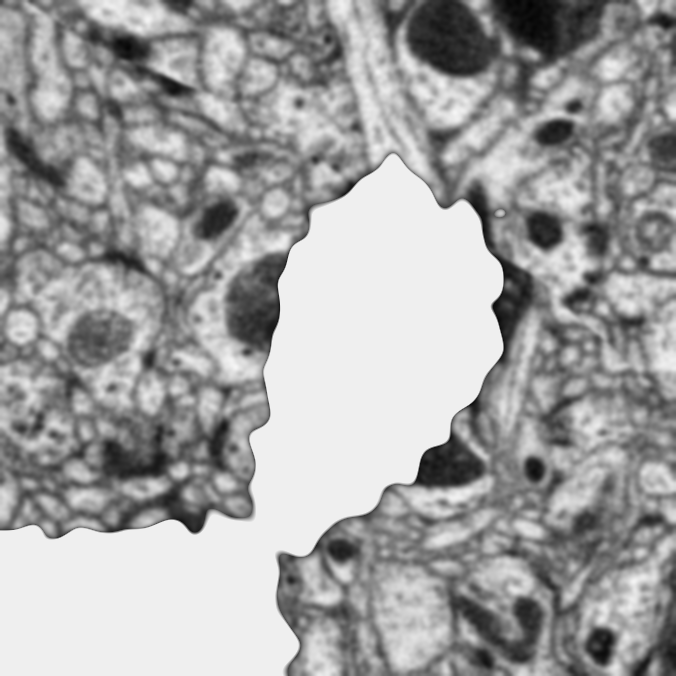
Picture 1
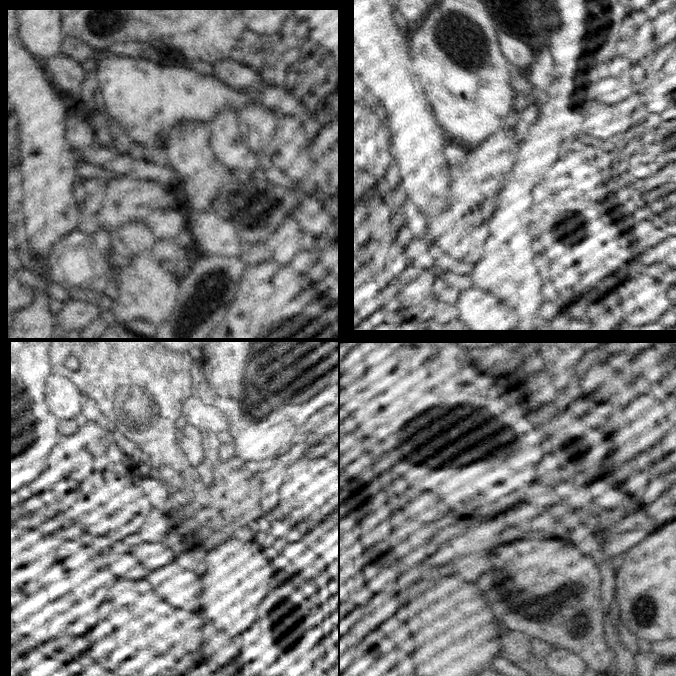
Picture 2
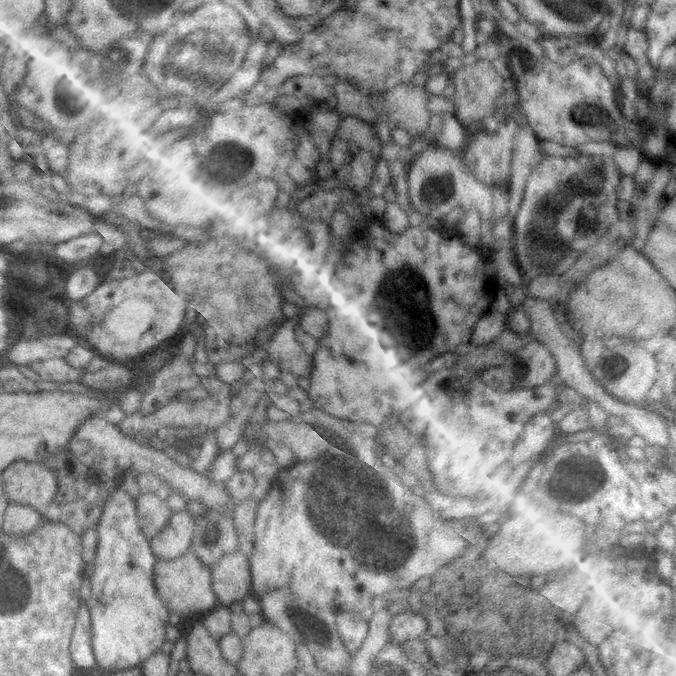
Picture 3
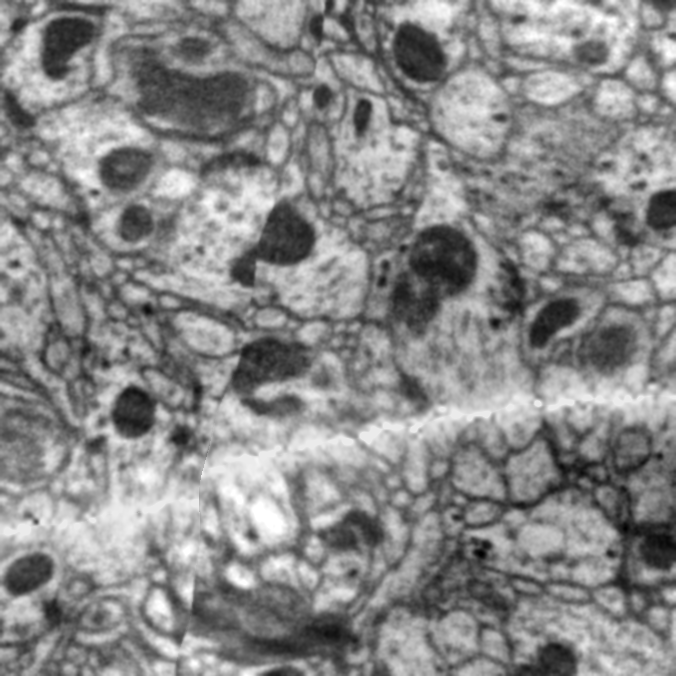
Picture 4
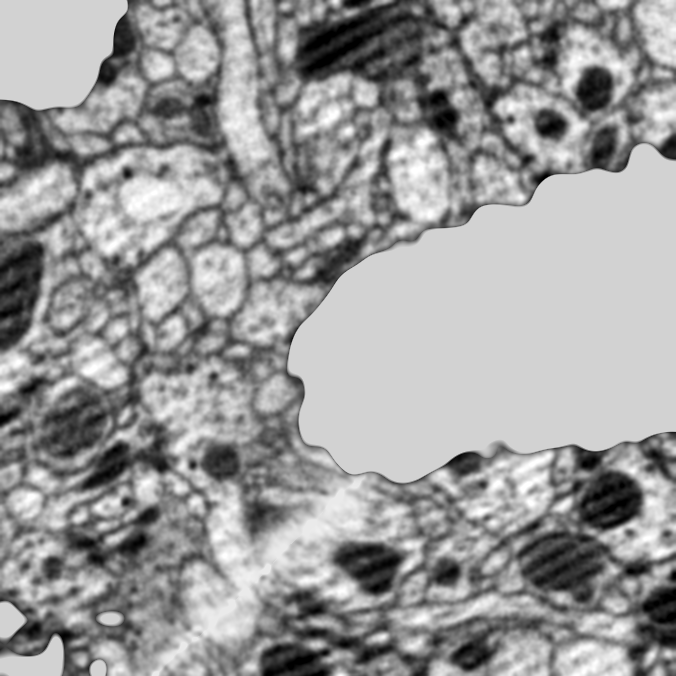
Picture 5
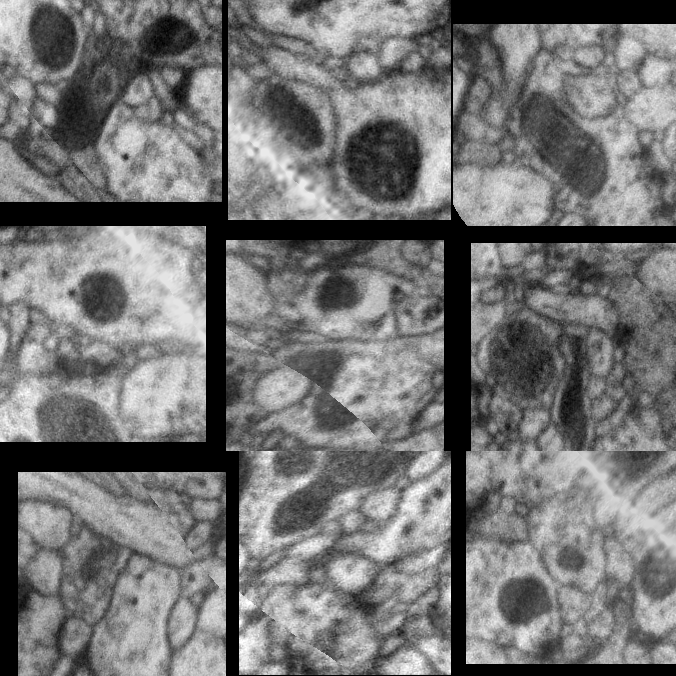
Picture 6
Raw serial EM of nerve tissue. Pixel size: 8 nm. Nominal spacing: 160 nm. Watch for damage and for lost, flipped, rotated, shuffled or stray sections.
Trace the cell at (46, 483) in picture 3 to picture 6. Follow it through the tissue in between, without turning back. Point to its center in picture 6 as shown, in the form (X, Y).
(47, 523)

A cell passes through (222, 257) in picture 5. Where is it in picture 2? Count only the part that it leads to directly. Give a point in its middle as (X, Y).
(226, 141)

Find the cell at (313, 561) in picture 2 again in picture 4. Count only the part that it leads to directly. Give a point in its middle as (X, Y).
(363, 71)

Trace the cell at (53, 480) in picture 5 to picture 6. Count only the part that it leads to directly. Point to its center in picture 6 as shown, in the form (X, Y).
(533, 421)

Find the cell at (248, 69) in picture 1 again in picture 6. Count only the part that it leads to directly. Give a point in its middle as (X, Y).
(182, 622)

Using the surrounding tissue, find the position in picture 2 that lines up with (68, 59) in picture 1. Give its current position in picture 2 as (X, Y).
(67, 141)

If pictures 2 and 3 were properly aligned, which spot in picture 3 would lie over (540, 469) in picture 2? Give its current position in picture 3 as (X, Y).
(448, 229)

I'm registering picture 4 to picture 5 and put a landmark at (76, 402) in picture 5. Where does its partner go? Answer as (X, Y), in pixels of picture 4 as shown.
(606, 372)

